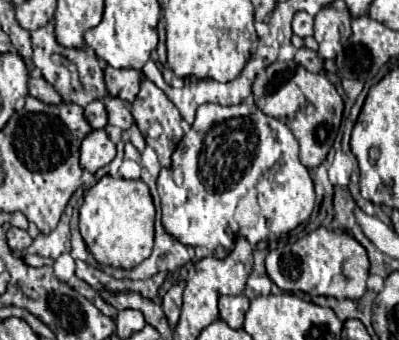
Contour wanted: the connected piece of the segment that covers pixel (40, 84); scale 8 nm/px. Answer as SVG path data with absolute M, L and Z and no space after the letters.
M36 70L30 74L30 80L28 80L28 90L30 90L30 96L46 102L46 104L58 104L60 102L60 96L58 92L42 78L42 74L38 74Z

